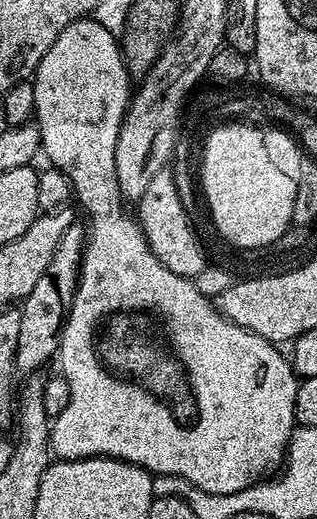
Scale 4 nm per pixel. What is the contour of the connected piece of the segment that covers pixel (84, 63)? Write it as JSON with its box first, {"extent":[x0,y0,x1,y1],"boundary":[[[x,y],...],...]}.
{"extent":[33,17,299,493],"boundary":[[[84,17],[73,21],[67,28],[60,33],[57,37],[57,41],[53,41],[53,45],[49,49],[49,53],[45,53],[45,57],[41,57],[39,67],[35,70],[33,76],[33,82],[35,85],[35,113],[33,116],[34,122],[39,129],[39,141],[41,144],[42,154],[47,154],[46,162],[50,166],[61,169],[69,177],[71,182],[71,189],[74,198],[79,199],[79,203],[83,206],[85,214],[91,218],[91,227],[89,223],[89,238],[87,240],[87,246],[85,248],[86,258],[89,260],[89,265],[84,265],[79,268],[79,284],[75,290],[75,296],[71,302],[71,308],[67,310],[67,317],[63,321],[63,329],[59,332],[59,350],[57,352],[57,364],[59,363],[58,370],[68,379],[69,383],[69,405],[59,415],[54,416],[53,422],[49,427],[49,443],[53,448],[54,454],[59,459],[98,459],[100,457],[104,459],[120,459],[126,463],[135,463],[139,467],[144,467],[146,471],[150,471],[152,476],[156,475],[172,475],[173,477],[181,477],[187,483],[193,484],[197,489],[201,489],[205,493],[237,493],[241,489],[251,487],[254,483],[258,483],[268,477],[274,476],[276,472],[283,466],[284,459],[287,458],[287,445],[291,441],[291,433],[295,430],[297,424],[295,421],[295,398],[297,397],[297,389],[299,388],[297,382],[297,376],[294,371],[291,370],[291,365],[286,354],[283,355],[278,346],[268,341],[265,337],[261,337],[257,333],[249,333],[245,329],[241,329],[241,325],[233,325],[233,321],[229,321],[224,315],[219,312],[218,306],[210,298],[203,296],[195,288],[194,282],[185,277],[181,277],[177,273],[172,273],[170,269],[165,269],[165,265],[161,265],[161,261],[157,261],[157,257],[153,253],[153,249],[149,249],[149,241],[145,237],[145,233],[139,228],[138,218],[134,214],[131,215],[126,211],[125,200],[122,193],[119,191],[117,185],[117,169],[115,168],[115,150],[117,149],[117,137],[119,136],[119,130],[123,124],[123,116],[127,113],[127,105],[131,102],[131,96],[133,94],[133,82],[132,76],[129,74],[126,62],[121,50],[120,40],[117,35],[110,32],[109,29],[105,29],[104,25],[99,24],[93,17]]]}

